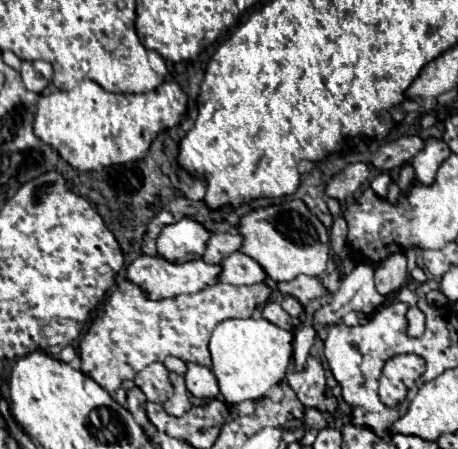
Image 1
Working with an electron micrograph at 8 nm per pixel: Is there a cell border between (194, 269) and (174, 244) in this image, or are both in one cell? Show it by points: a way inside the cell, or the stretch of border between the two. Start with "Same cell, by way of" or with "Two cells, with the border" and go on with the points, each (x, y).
Two cells, with the border (158, 255), (165, 258), (165, 260), (170, 260), (171, 262), (177, 264), (183, 264), (183, 262), (188, 262), (189, 260), (203, 259)

